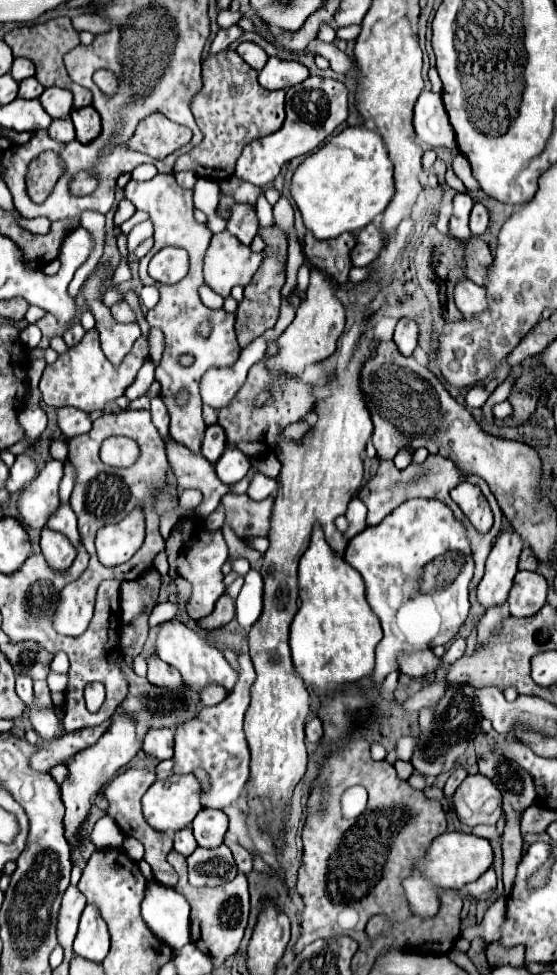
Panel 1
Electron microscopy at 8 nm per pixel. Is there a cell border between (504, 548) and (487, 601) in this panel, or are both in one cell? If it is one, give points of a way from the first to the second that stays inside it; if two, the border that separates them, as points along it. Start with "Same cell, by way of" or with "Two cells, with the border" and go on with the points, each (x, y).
Same cell, by way of (488, 599)

